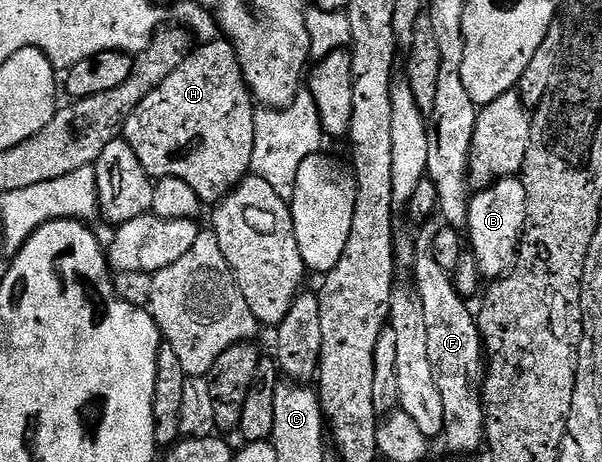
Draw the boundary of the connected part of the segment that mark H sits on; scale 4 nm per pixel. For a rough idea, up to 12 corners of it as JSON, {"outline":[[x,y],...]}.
{"outline":[[198,44],[122,138],[152,180],[218,205],[251,171],[233,45]]}

